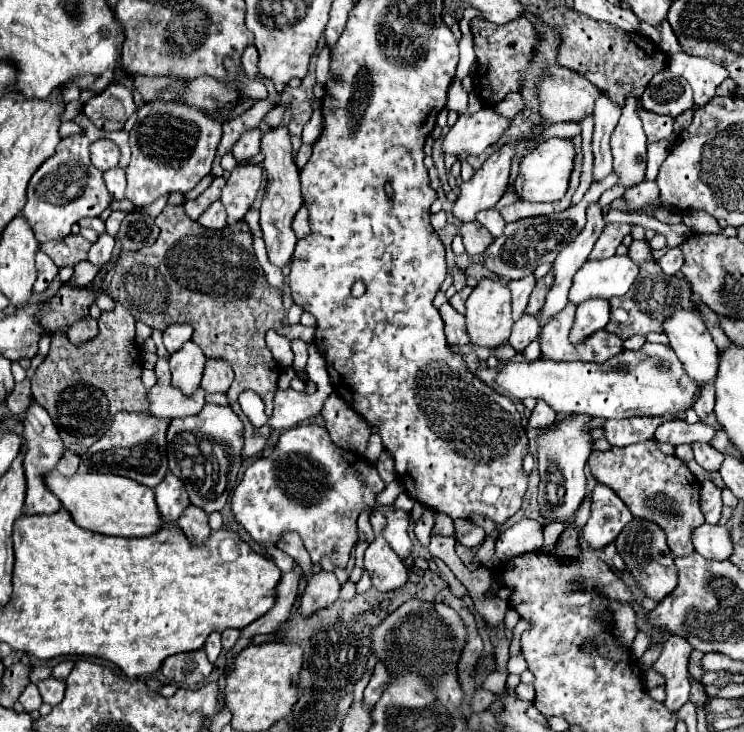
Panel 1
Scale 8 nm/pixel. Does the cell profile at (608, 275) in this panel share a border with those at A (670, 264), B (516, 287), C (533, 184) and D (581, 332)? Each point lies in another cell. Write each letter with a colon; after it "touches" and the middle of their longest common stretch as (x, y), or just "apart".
A: apart
B: apart
C: apart
D: touches (591, 298)

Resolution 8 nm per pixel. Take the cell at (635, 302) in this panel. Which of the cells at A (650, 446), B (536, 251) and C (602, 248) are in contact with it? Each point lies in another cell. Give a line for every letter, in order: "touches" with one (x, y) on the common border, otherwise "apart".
A: apart
B: apart
C: apart

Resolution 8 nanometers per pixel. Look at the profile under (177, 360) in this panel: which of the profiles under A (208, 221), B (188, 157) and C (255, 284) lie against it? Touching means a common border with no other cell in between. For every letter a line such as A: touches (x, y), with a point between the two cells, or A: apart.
A: apart
B: apart
C: touches (200, 348)

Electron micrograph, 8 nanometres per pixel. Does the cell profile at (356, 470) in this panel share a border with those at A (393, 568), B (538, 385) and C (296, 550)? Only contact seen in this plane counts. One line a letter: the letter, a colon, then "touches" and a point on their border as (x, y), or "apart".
A: touches (384, 537)
B: apart
C: touches (302, 542)

